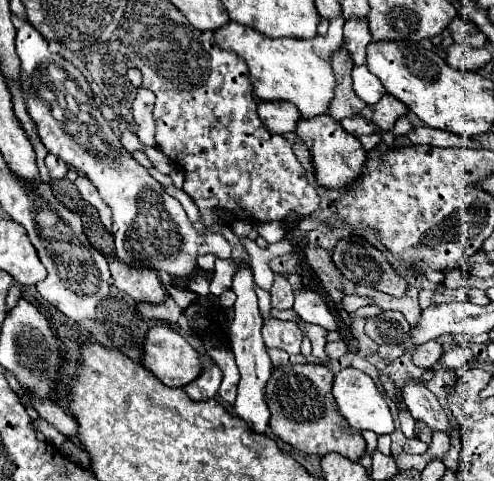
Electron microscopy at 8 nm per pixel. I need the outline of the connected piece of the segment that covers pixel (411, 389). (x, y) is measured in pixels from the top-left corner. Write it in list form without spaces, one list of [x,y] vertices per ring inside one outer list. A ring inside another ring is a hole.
[[[409,379],[403,387],[403,399],[405,399],[405,405],[411,411],[413,419],[421,419],[431,429],[439,429],[445,433],[451,429],[443,407],[439,405],[437,397],[427,389],[425,381]]]

